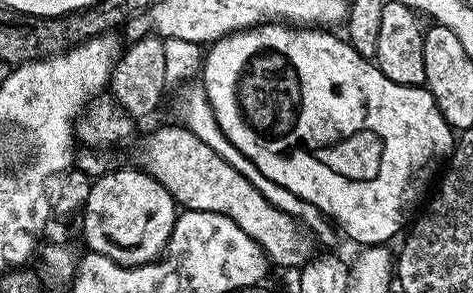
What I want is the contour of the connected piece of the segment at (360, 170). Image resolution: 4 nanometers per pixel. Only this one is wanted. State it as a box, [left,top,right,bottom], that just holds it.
[199,22,455,247]

